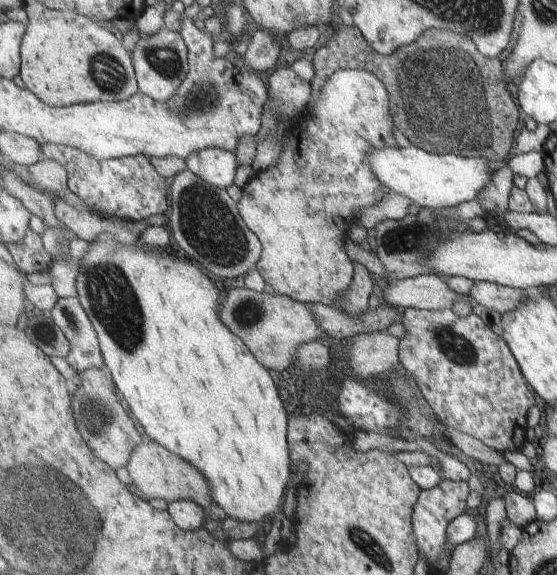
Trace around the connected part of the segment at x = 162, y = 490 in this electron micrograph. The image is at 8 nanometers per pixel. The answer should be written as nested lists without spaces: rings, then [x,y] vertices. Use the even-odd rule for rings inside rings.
[[[156,441],[149,444],[140,443],[133,451],[127,468],[133,484],[148,499],[162,498],[168,504],[190,499],[203,507],[212,506],[211,482],[208,482],[206,475],[196,466],[192,466],[185,458]]]

